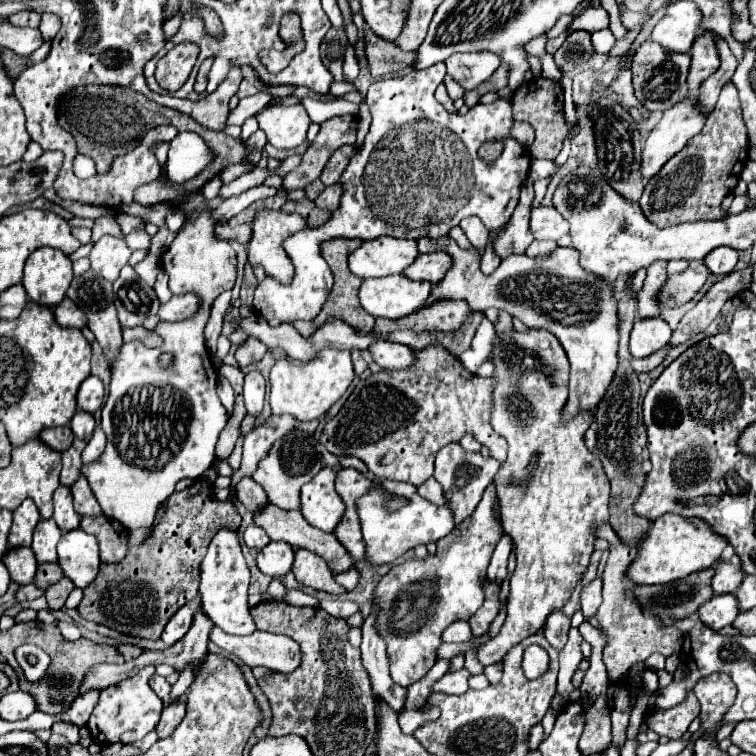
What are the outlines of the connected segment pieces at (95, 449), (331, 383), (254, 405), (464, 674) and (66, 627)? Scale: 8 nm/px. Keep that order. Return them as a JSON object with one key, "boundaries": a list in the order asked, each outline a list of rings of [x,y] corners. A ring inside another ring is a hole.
{"boundaries":[[[[96,427],[92,439],[88,441],[88,445],[86,445],[84,453],[82,453],[82,461],[84,463],[96,461],[96,457],[100,457],[100,453],[104,451],[104,447],[106,447],[106,435],[104,435],[104,431],[100,427]]],[[[322,349],[318,351],[308,363],[298,363],[288,357],[282,357],[276,361],[276,365],[270,371],[270,407],[272,413],[276,415],[292,415],[296,421],[312,421],[322,417],[348,389],[348,385],[354,379],[354,369],[352,369],[352,359],[348,351],[342,349]]],[[[254,371],[246,375],[244,381],[244,403],[250,415],[258,415],[262,411],[262,401],[264,401],[264,377]]],[[[458,669],[458,671],[446,673],[442,679],[438,679],[432,685],[432,691],[450,693],[450,695],[462,695],[468,689],[468,677],[470,677],[470,673],[466,669]]],[[[60,621],[60,623],[58,623],[58,629],[60,629],[60,633],[62,633],[62,637],[64,637],[66,641],[76,641],[76,639],[80,637],[80,631],[78,631],[78,627],[76,627],[74,623],[64,623],[64,621]]]]}

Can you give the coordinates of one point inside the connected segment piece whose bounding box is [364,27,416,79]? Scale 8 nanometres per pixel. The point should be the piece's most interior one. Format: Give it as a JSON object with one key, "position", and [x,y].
{"position":[383,57]}

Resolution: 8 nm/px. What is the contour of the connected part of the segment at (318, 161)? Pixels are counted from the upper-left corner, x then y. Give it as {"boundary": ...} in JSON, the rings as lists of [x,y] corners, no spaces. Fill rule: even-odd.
{"boundary":[[[340,115],[324,121],[320,133],[316,135],[308,151],[302,155],[300,165],[284,177],[284,187],[288,191],[304,189],[314,179],[318,179],[324,165],[328,163],[330,155],[336,149],[340,149],[342,145],[356,143],[356,125],[358,125],[358,119],[354,115]]]}

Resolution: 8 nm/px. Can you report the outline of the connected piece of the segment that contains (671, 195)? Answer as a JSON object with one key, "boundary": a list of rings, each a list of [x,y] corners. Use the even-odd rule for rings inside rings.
{"boundary":[[[728,83],[718,97],[716,109],[708,115],[704,129],[692,137],[692,141],[688,141],[688,145],[676,153],[664,165],[664,169],[652,177],[652,181],[646,183],[646,189],[640,197],[642,213],[660,229],[700,219],[724,219],[728,211],[722,207],[722,201],[736,187],[746,161],[748,133],[742,119],[738,91],[732,83]]]}

